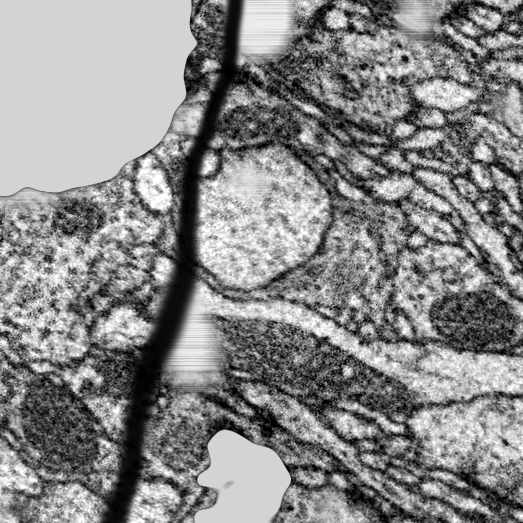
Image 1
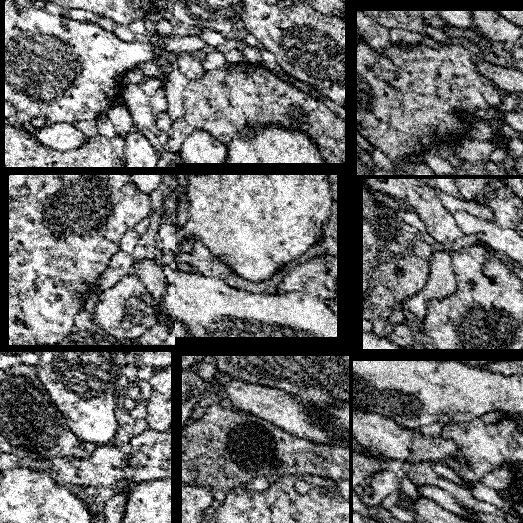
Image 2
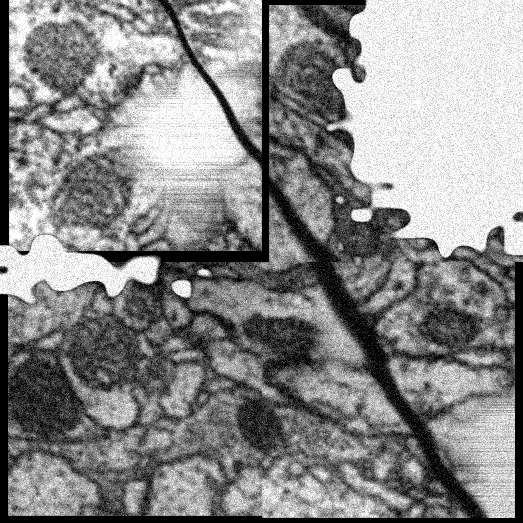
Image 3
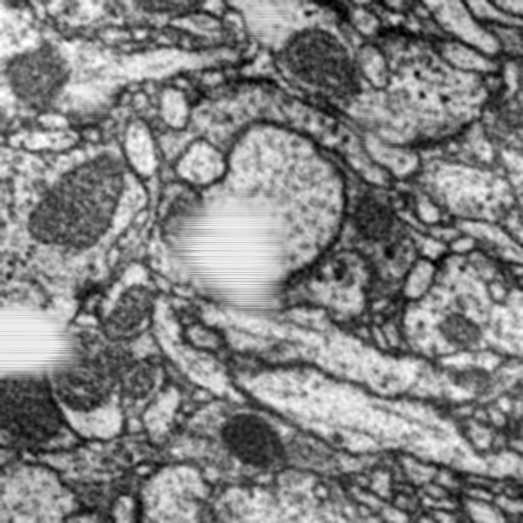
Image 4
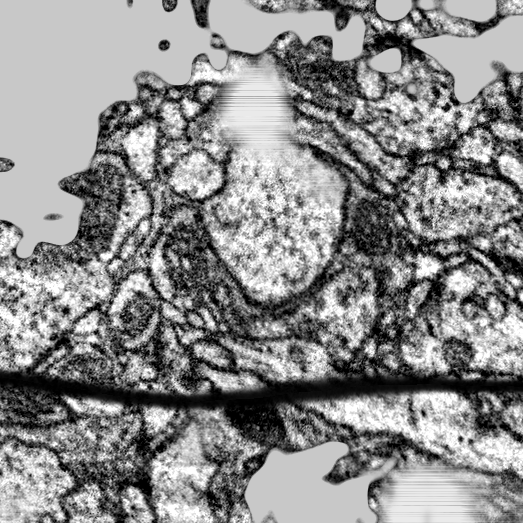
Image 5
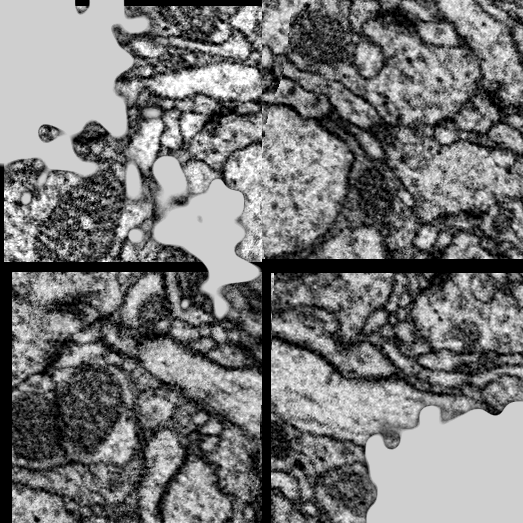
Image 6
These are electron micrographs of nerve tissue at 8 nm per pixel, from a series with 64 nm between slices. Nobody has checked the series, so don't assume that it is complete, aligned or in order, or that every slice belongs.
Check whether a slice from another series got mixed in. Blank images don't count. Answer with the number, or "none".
none

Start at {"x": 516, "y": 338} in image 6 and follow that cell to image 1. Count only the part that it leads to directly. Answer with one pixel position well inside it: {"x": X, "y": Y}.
{"x": 475, "y": 312}

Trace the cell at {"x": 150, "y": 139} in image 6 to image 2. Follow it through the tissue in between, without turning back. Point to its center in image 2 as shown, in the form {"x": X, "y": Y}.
{"x": 140, "y": 158}

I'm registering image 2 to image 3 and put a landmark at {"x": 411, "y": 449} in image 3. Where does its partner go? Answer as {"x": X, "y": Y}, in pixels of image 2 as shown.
{"x": 408, "y": 475}

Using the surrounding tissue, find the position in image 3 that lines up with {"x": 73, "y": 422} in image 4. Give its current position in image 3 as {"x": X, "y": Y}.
{"x": 87, "y": 410}

